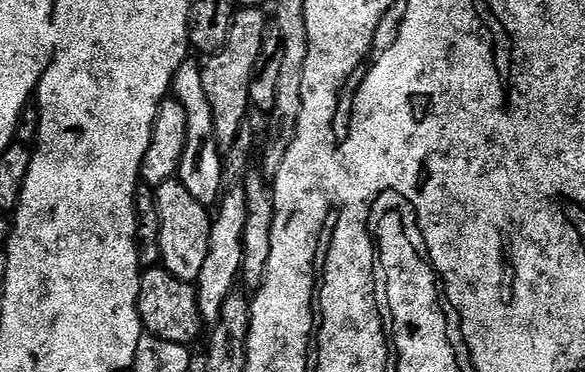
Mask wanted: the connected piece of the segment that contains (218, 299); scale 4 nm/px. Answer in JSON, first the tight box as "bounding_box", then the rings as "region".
{"bounding_box":[195,184,247,324],"region":[[[237,184],[224,191],[223,197],[216,207],[207,261],[203,263],[203,272],[199,272],[195,283],[201,317],[206,323],[212,324],[221,317],[223,304],[228,300],[230,294],[234,293],[236,286],[233,285],[241,278],[243,236],[246,228],[247,196],[244,185]]]}

